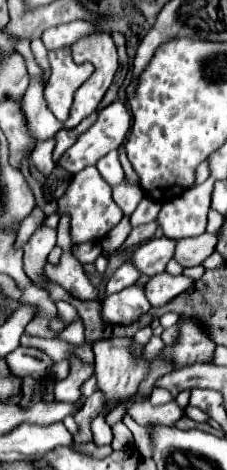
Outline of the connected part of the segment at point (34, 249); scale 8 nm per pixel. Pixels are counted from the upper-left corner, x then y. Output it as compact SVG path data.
M45 223L39 225L39 229L31 235L31 241L23 247L23 269L25 275L31 279L31 283L43 291L47 291L47 285L51 283L49 277L45 277L43 267L47 265L47 255L57 243L57 229L47 227Z

